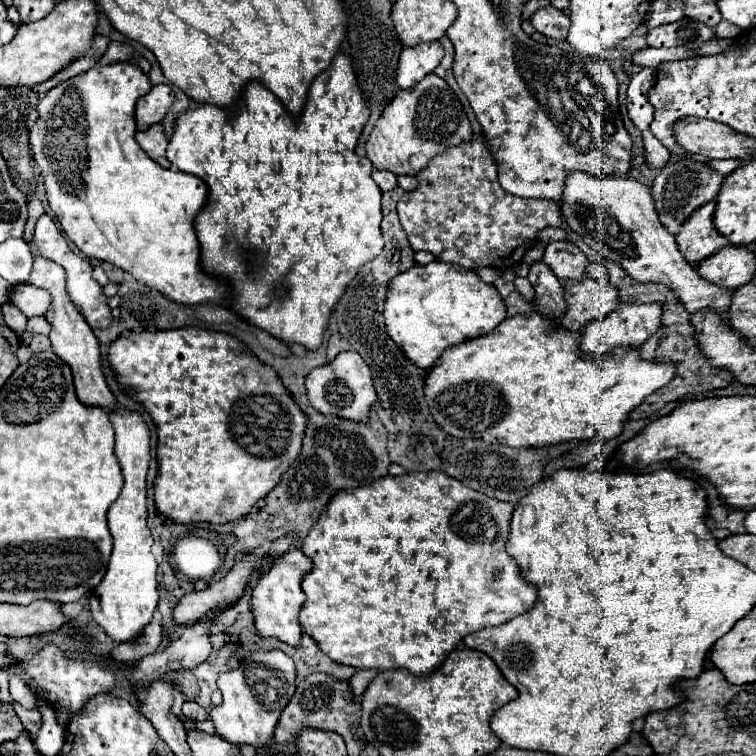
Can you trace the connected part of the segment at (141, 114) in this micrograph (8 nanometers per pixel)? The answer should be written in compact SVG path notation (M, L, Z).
M167 84L153 86L149 94L145 94L143 98L137 100L137 112L135 112L137 128L147 130L149 126L159 124L167 116L173 100L175 100L175 96L173 96L171 86L167 86Z

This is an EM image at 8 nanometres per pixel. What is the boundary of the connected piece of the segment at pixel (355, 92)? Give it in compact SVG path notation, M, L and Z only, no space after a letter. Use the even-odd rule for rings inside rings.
M341 52L335 56L333 64L321 76L317 76L315 82L311 84L309 100L301 112L301 118L293 118L281 106L281 102L279 102L279 98L275 98L275 94L271 94L263 84L253 82L247 86L247 90L243 92L243 98L237 102L235 114L231 114L229 110L223 110L223 108L215 108L211 104L199 104L197 108L183 112L175 124L175 132L173 132L169 148L167 148L169 162L173 166L177 166L181 172L187 172L187 174L201 178L209 190L207 204L201 208L201 212L193 220L195 234L197 234L199 246L201 246L201 268L207 274L213 274L229 284L229 308L231 310L235 310L251 326L265 330L267 334L271 334L273 338L283 342L287 348L291 348L293 344L301 344L307 350L321 348L323 334L329 324L329 316L335 310L341 296L345 294L345 288L357 276L357 272L361 270L361 266L365 262L371 262L373 258L377 258L383 252L385 242L383 242L381 228L379 228L379 224L381 224L381 190L379 190L379 186L375 186L375 182L371 178L371 172L373 172L371 160L359 158L355 154L355 146L359 142L359 136L361 136L367 120L369 120L369 110L359 94L359 86L355 82L351 60Z

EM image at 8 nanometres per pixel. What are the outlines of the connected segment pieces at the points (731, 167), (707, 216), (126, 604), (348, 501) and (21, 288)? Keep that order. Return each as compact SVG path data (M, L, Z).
M713 159L708 161L708 165L713 171L720 173L723 176L727 176L738 168L743 163L743 160L739 159Z
M711 200L709 206L701 206L693 218L689 218L687 226L679 232L677 246L683 254L683 258L697 268L701 260L717 254L721 248L729 246L727 238L723 238L715 226L713 226L713 212L715 212L715 200Z
M123 408L111 412L109 418L115 428L115 454L125 476L125 486L107 514L109 530L113 536L113 554L105 578L95 588L95 596L89 604L93 620L113 642L133 642L149 624L157 608L157 560L151 552L153 538L147 528L145 506L145 476L151 460L149 430L141 416L127 414Z
M429 472L429 474L409 474L403 478L381 478L373 482L371 486L361 486L355 492L339 492L323 514L319 516L319 522L309 530L307 538L303 540L303 554L307 554L313 560L313 570L307 574L307 578L301 582L303 592L307 596L305 606L299 612L299 622L305 634L309 634L317 646L335 662L345 664L345 666L355 666L355 668L373 668L373 670L407 670L409 674L417 676L427 676L431 670L439 668L445 658L461 644L461 640L487 626L499 626L503 622L513 620L515 616L527 612L533 608L537 600L537 590L529 582L523 582L519 576L519 566L517 562L505 552L505 542L509 536L509 522L511 522L513 506L499 502L495 498L487 498L485 494L479 494L459 480L443 474L443 472Z
M17 284L11 290L11 302L27 316L43 316L51 304L51 296L47 290L37 288L33 284Z

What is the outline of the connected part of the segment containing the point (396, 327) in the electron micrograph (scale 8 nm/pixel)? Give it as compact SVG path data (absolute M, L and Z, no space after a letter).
M433 260L425 266L415 264L391 280L383 316L389 338L405 356L419 368L431 368L445 348L489 334L505 320L507 312L495 286L485 284L471 270Z

